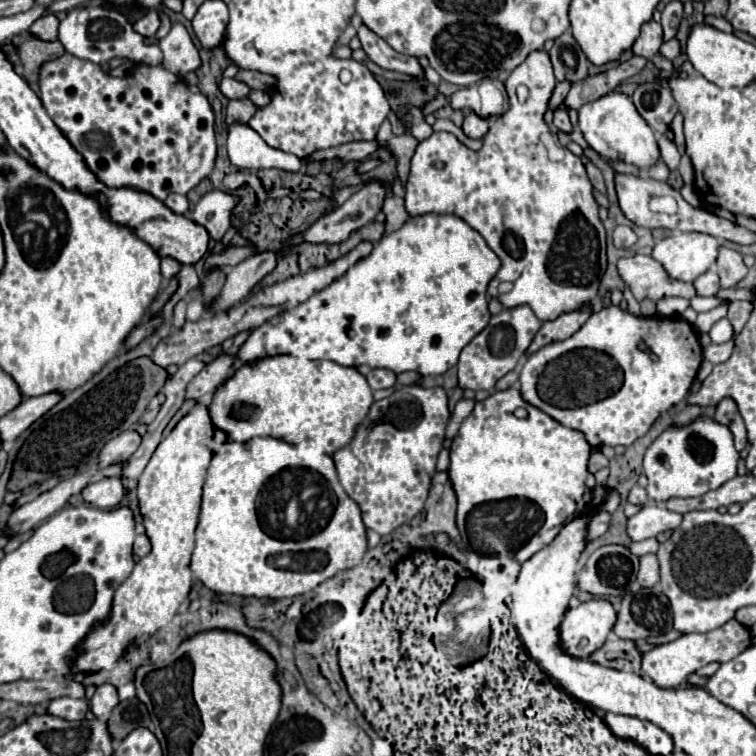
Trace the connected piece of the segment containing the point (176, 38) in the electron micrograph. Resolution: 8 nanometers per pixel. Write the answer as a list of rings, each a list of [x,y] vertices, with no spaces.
[[[172,24],[168,36],[164,36],[164,68],[168,68],[176,76],[184,76],[202,68],[200,52],[194,46],[184,24]]]

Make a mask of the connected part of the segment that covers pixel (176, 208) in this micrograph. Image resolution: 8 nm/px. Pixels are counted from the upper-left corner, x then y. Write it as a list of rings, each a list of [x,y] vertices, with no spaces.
[[[172,194],[164,200],[164,204],[174,212],[174,214],[188,214],[188,200],[184,194]]]

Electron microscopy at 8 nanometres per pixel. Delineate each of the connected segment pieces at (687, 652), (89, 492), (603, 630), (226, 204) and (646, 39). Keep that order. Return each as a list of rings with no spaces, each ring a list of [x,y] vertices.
[[[736,620],[726,622],[724,626],[704,632],[704,634],[682,634],[678,640],[654,646],[650,652],[642,658],[642,670],[662,688],[678,688],[686,676],[696,672],[698,668],[710,664],[710,662],[728,662],[736,658],[742,650],[746,650],[752,644],[750,632]]]
[[[104,478],[100,482],[88,484],[82,490],[84,502],[94,504],[98,508],[116,508],[124,498],[124,486],[120,478]]]
[[[604,598],[570,608],[560,624],[560,648],[572,658],[586,660],[604,644],[614,622],[616,610]]]
[[[212,190],[196,204],[196,210],[192,212],[192,220],[204,226],[212,240],[222,240],[222,236],[230,228],[230,216],[238,202],[240,198],[236,194]]]
[[[650,20],[650,22],[646,22],[646,24],[642,26],[642,32],[640,32],[638,40],[634,42],[632,52],[634,52],[636,56],[642,56],[642,58],[646,58],[646,60],[652,60],[652,56],[660,50],[662,42],[664,42],[664,40],[662,40],[662,26],[660,26],[658,22]]]

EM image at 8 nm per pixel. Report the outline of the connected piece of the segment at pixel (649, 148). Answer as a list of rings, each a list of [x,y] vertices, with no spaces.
[[[610,92],[602,98],[584,104],[578,110],[578,126],[586,138],[586,142],[598,152],[612,160],[624,160],[628,164],[646,170],[650,164],[660,160],[658,144],[654,140],[654,132],[646,124],[646,120],[636,112],[632,100],[622,92]]]

